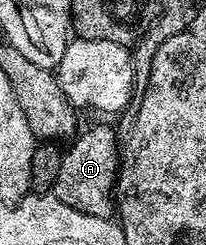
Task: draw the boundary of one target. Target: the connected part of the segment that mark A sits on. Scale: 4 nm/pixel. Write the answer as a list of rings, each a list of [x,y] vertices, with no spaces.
[[[103,123],[82,131],[70,140],[71,148],[62,152],[56,183],[50,194],[81,213],[89,213],[89,217],[110,219],[113,215],[113,192],[121,162],[121,147],[117,139],[115,143],[114,129]]]

